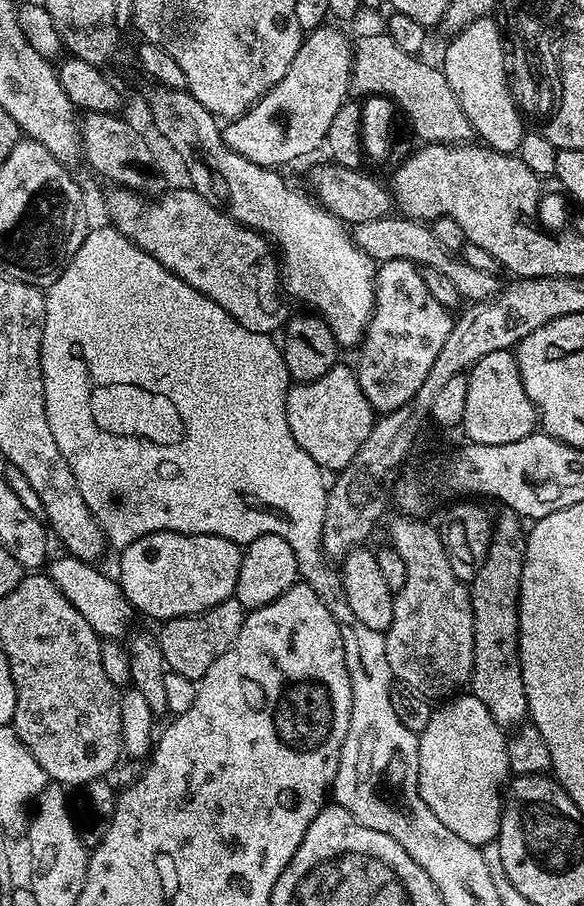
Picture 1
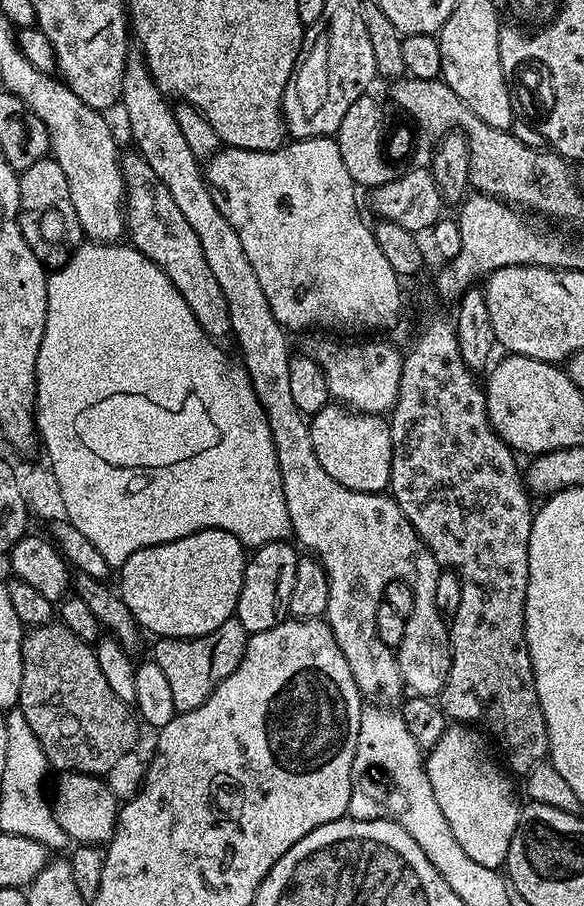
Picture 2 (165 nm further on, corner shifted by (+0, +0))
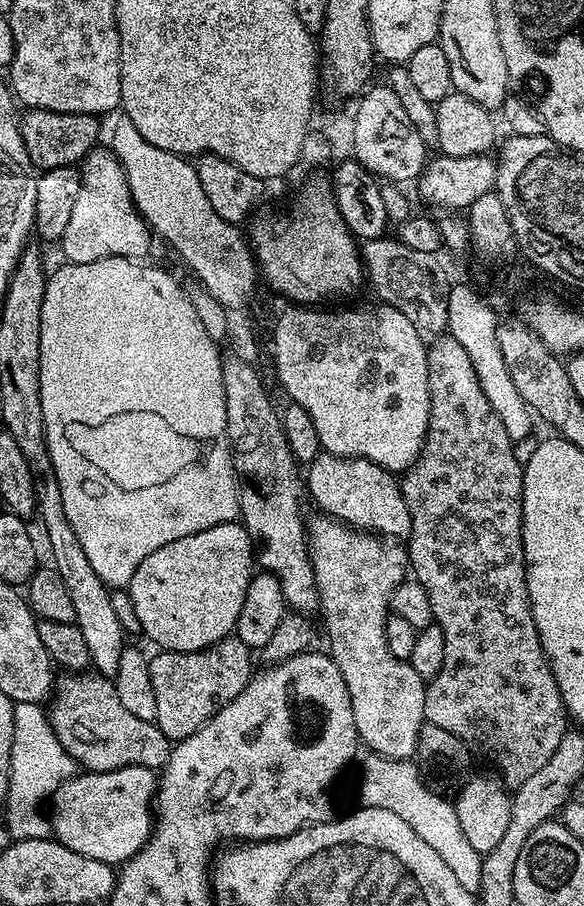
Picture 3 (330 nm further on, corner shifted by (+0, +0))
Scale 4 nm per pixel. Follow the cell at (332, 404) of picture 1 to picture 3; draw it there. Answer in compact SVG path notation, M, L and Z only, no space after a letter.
M321 451L319 456L312 459L306 468L306 492L312 495L312 500L317 504L319 511L325 516L331 516L342 524L385 538L404 538L411 532L410 510L406 506L406 498L400 489L400 480L393 473L386 471L369 460L362 458L346 458L345 456L331 456L330 453Z

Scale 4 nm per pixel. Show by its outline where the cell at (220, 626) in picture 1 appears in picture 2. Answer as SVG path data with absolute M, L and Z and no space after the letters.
M233 618L222 622L218 630L202 634L198 638L162 636L155 641L156 645L153 646L150 656L158 666L162 666L162 674L166 674L166 679L170 682L177 713L189 712L202 706L202 702L206 702L206 698L214 694L214 690L222 681L230 678L234 670L238 670L238 662L242 662L246 654L249 635L242 622Z

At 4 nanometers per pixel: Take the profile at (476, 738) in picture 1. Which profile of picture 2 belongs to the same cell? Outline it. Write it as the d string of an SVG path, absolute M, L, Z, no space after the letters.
M452 722L442 734L442 738L438 738L436 745L427 753L424 768L428 772L428 781L434 790L434 798L438 798L438 807L442 809L446 822L450 822L450 830L454 833L458 846L462 846L463 852L473 862L478 862L478 866L500 870L507 865L510 842L520 821L522 804L521 801L516 801L518 788L517 785L516 788L512 785L513 777L505 771L499 759L491 760L491 751L493 752L493 749L490 747L489 737L479 727Z

